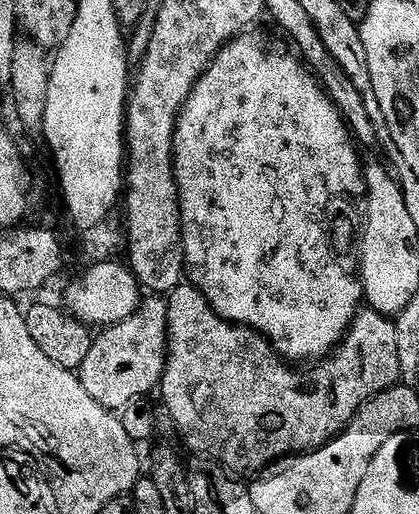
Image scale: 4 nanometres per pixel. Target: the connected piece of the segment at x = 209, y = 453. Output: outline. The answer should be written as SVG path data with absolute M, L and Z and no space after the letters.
M182 283L179 287L175 287L172 293L168 294L165 319L167 322L167 356L165 358L165 374L161 376L159 386L159 394L161 393L162 399L165 400L165 409L169 412L169 417L173 420L178 435L185 440L186 447L191 452L197 453L193 455L200 455L202 458L224 467L233 475L241 475L237 473L253 473L252 475L257 475L283 457L307 453L321 448L349 424L351 418L361 410L361 406L367 404L370 399L382 393L383 390L392 389L394 385L401 381L398 346L395 340L395 321L386 314L376 313L368 307L362 308L354 317L353 324L345 330L341 344L324 359L318 360L308 367L294 367L276 353L273 346L270 345L268 337L256 333L254 329L249 329L246 325L234 325L231 321L224 321L211 307L211 303L207 303L207 299L192 283Z

